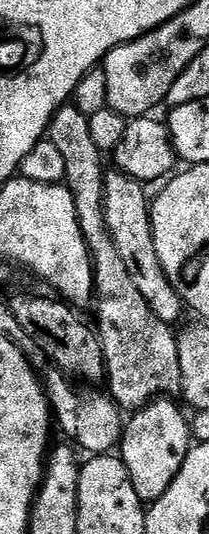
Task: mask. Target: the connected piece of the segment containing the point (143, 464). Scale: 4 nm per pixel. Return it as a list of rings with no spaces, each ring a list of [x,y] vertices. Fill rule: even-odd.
[[[155,399],[143,409],[137,410],[134,417],[125,422],[122,430],[120,456],[124,467],[128,467],[128,475],[132,487],[136,487],[136,495],[143,503],[153,503],[172,487],[172,479],[184,467],[184,459],[192,448],[192,425],[182,414],[183,406],[177,405],[174,399]]]

